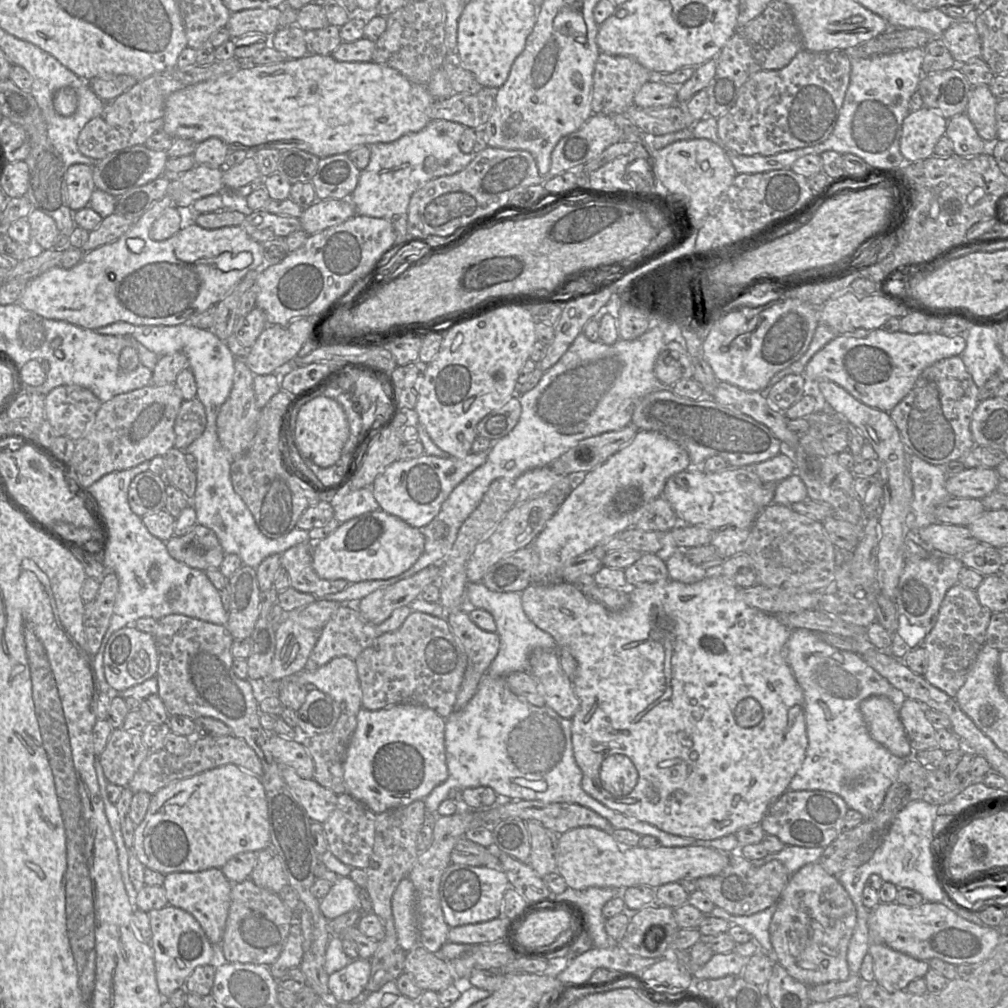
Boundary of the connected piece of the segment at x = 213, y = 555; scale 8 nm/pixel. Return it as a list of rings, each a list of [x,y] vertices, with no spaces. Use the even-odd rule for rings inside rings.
[[[199,524],[184,536],[173,536],[166,546],[172,558],[201,571],[218,570],[225,556],[216,534]]]

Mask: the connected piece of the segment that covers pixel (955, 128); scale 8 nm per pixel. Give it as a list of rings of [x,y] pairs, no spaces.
[[[965,112],[948,119],[945,135],[952,140],[954,153],[959,156],[992,154],[993,143],[987,143],[980,137]]]

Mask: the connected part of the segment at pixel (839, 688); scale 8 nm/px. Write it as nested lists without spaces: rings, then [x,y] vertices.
[[[796,629],[791,633],[788,642],[786,644],[787,662],[791,667],[794,677],[798,682],[798,684],[800,685],[804,695],[804,710],[806,718],[806,731],[808,737],[808,747],[806,750],[805,759],[803,761],[802,766],[791,780],[788,790],[791,791],[823,790],[823,791],[833,792],[839,795],[846,802],[847,806],[850,809],[860,812],[863,815],[864,820],[870,819],[876,814],[876,812],[881,807],[888,788],[895,781],[900,767],[904,764],[905,760],[908,758],[900,758],[893,755],[883,745],[881,745],[871,737],[859,706],[864,699],[870,696],[885,696],[894,704],[897,710],[900,710],[902,704],[906,700],[906,697],[900,690],[891,685],[887,679],[885,679],[877,671],[875,671],[872,667],[870,667],[861,656],[850,651],[840,650],[838,648],[835,648],[827,644],[826,642],[824,642],[819,638],[817,633],[822,633],[822,632],[813,632],[808,629]]]

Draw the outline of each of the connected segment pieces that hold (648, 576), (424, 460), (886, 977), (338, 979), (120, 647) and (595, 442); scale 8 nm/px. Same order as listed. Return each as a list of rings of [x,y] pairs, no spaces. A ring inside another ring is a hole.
[[[653,553],[643,554],[638,561],[624,570],[624,575],[627,588],[670,579],[665,562]]]
[[[489,451],[470,453],[463,459],[440,458],[423,454],[417,458],[396,460],[372,484],[372,492],[382,510],[401,518],[409,525],[422,528],[439,513],[451,492],[470,473],[483,465]]]
[[[871,943],[868,953],[874,962],[874,980],[888,992],[905,990],[916,978],[924,978],[930,966],[881,943]]]
[[[357,958],[329,975],[328,999],[332,1004],[351,1002],[365,989],[371,972],[370,959]]]
[[[129,625],[115,631],[104,651],[104,676],[116,691],[124,691],[154,677],[158,670],[158,654],[153,635]]]
[[[632,424],[618,431],[605,432],[581,440],[553,461],[549,467],[557,474],[589,472],[628,444],[639,430]]]

